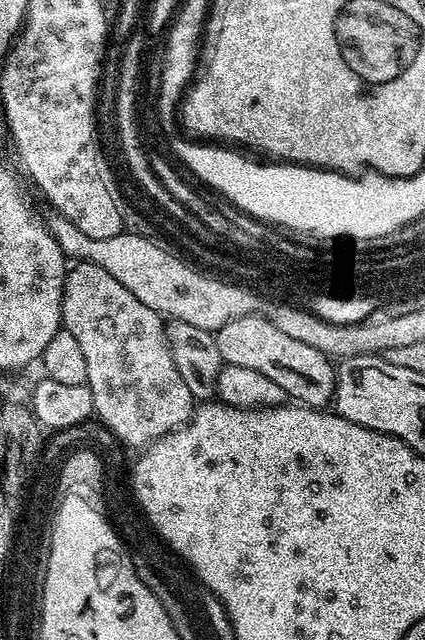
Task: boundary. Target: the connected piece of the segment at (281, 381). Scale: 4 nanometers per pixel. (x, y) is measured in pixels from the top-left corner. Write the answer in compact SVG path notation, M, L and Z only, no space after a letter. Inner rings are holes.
M258 315L241 316L217 329L223 361L232 366L248 366L248 370L257 370L259 374L272 378L272 382L276 382L276 386L299 405L325 409L334 399L335 361L305 342L296 342L296 338L284 334L284 330L274 325L273 319L266 317L265 320Z

